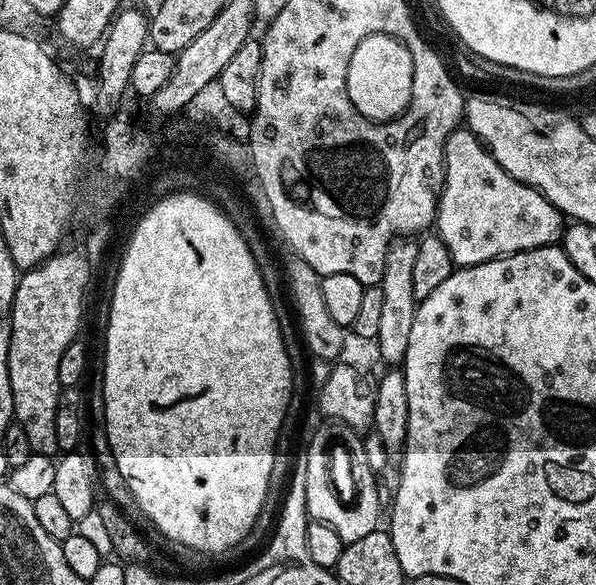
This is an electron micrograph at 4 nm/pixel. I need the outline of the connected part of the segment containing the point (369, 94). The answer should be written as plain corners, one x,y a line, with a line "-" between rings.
372,33
358,42
347,69
347,95
360,115
376,122
388,121
403,113
412,92
413,58
404,43
384,33

